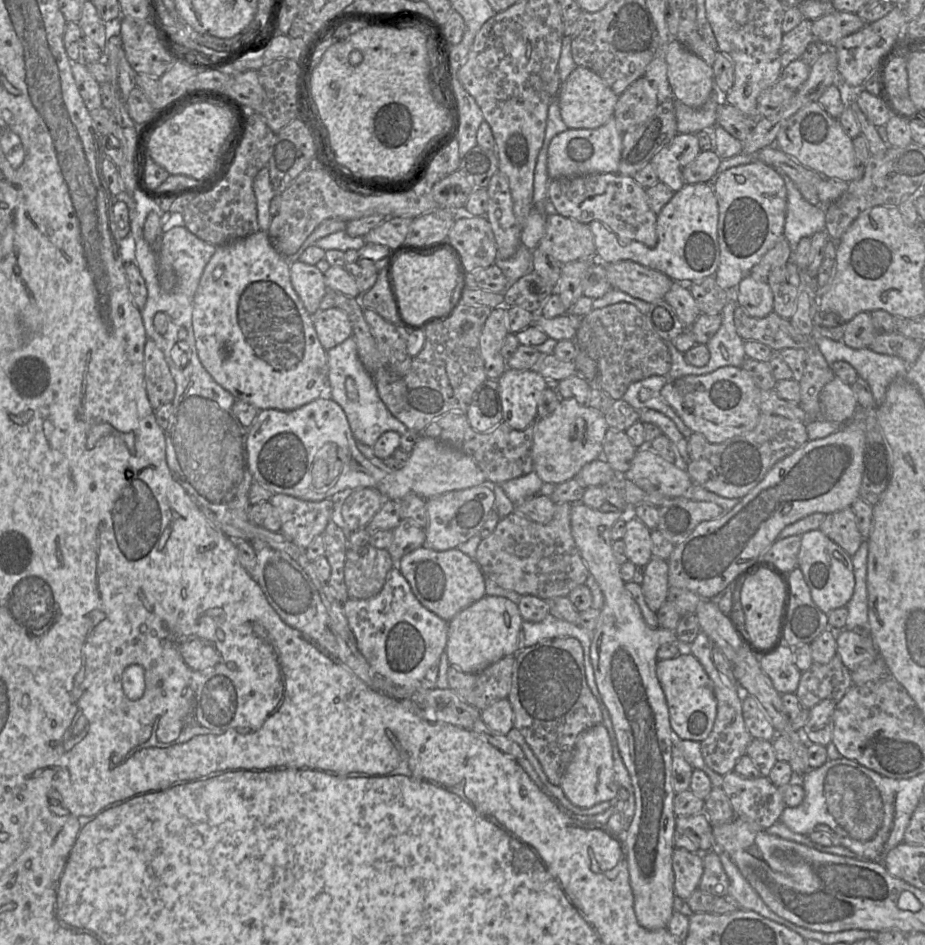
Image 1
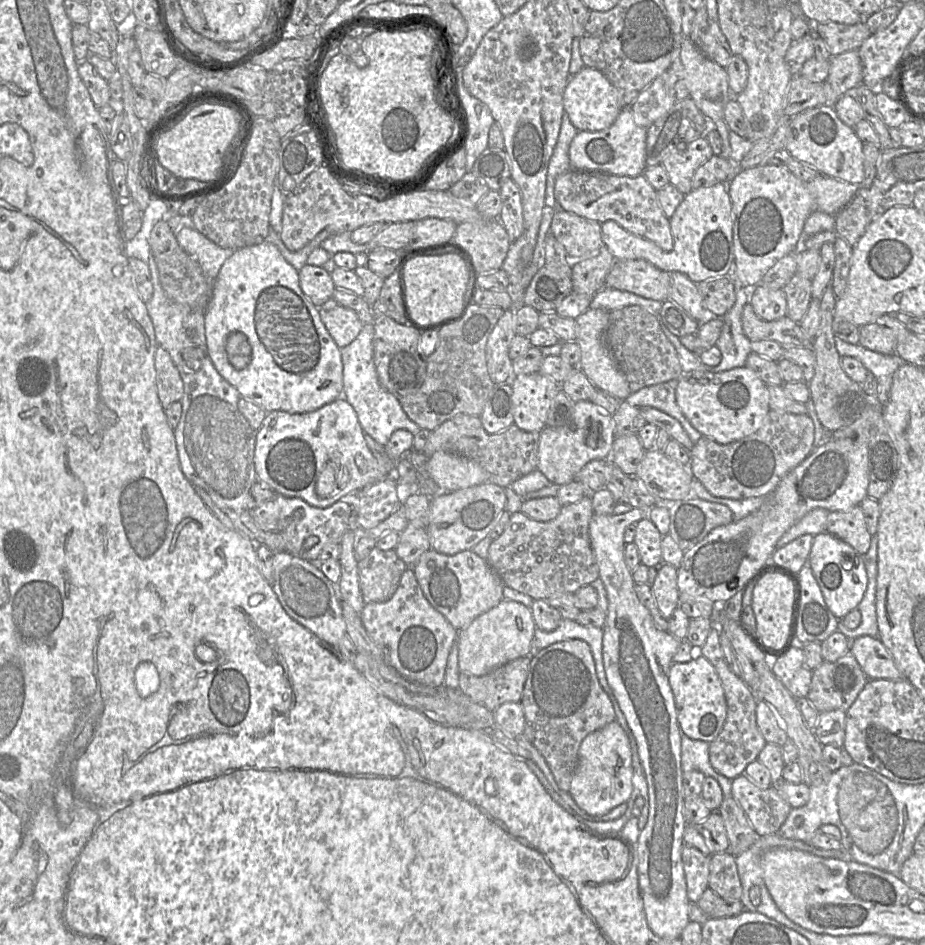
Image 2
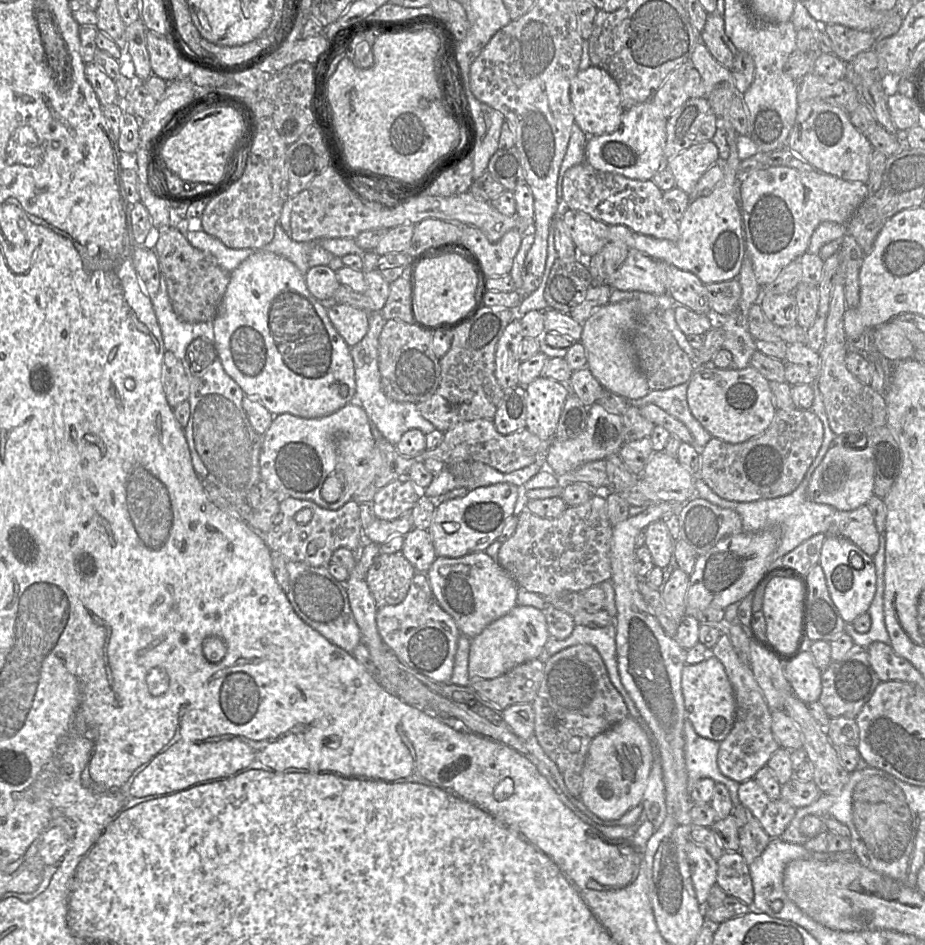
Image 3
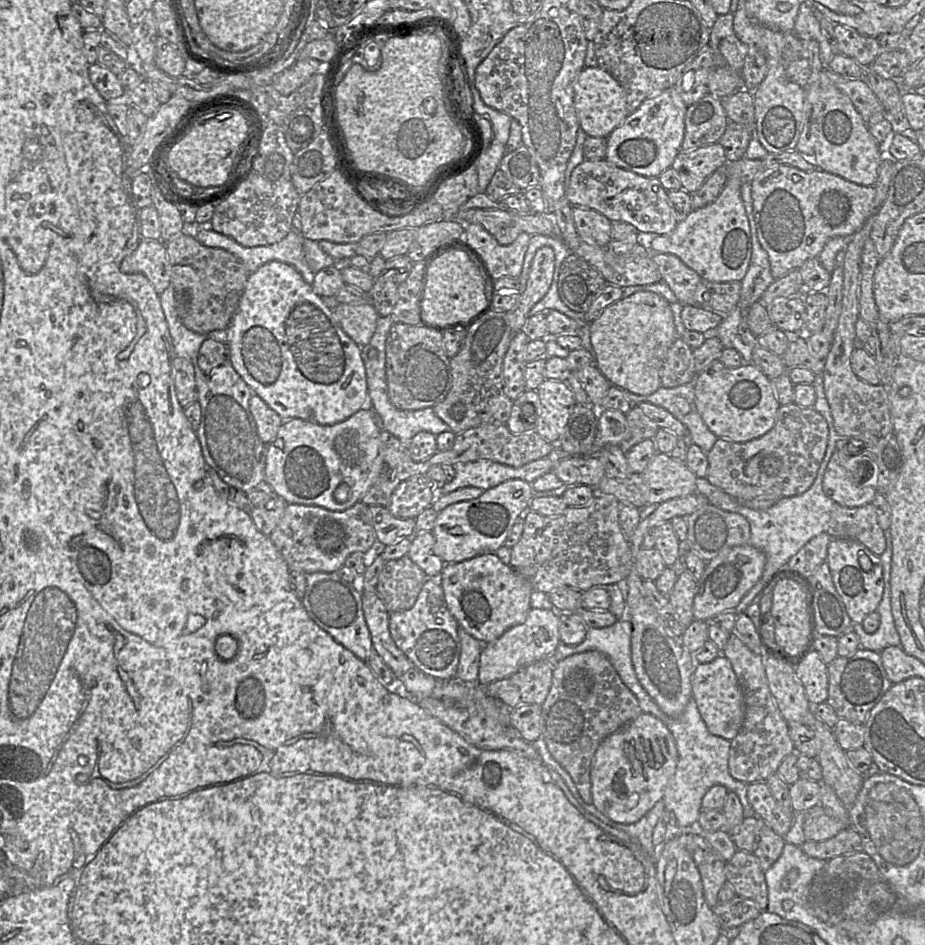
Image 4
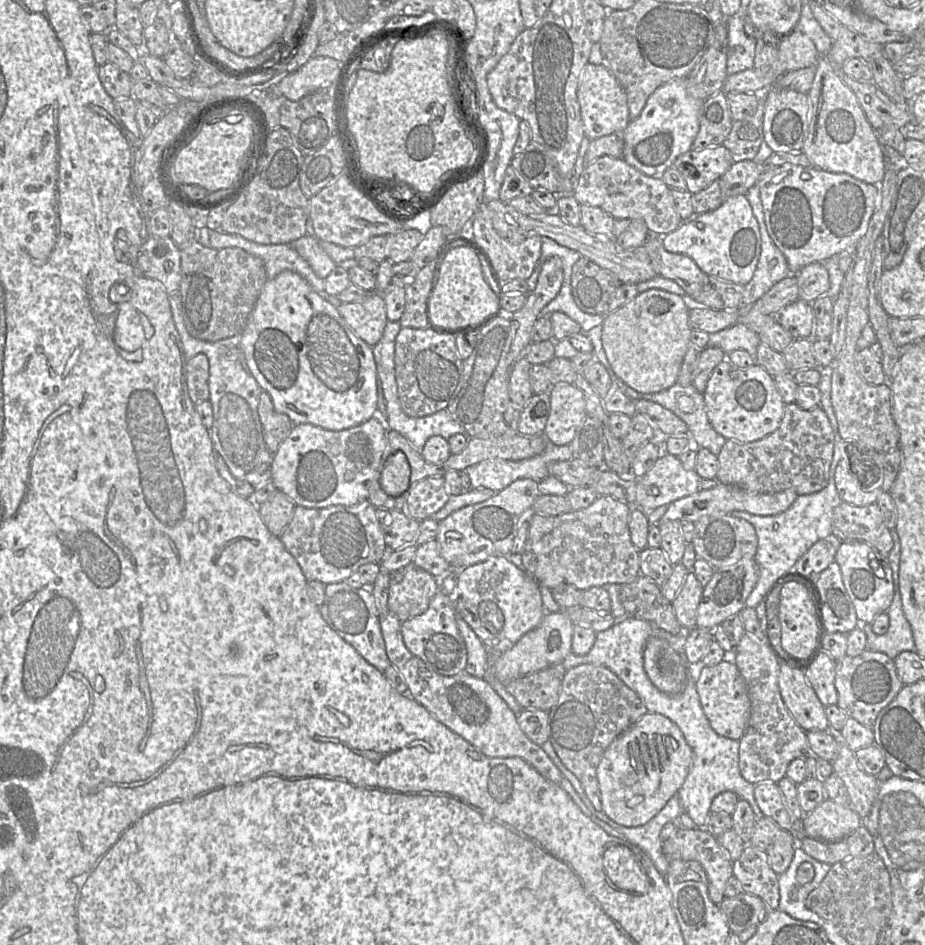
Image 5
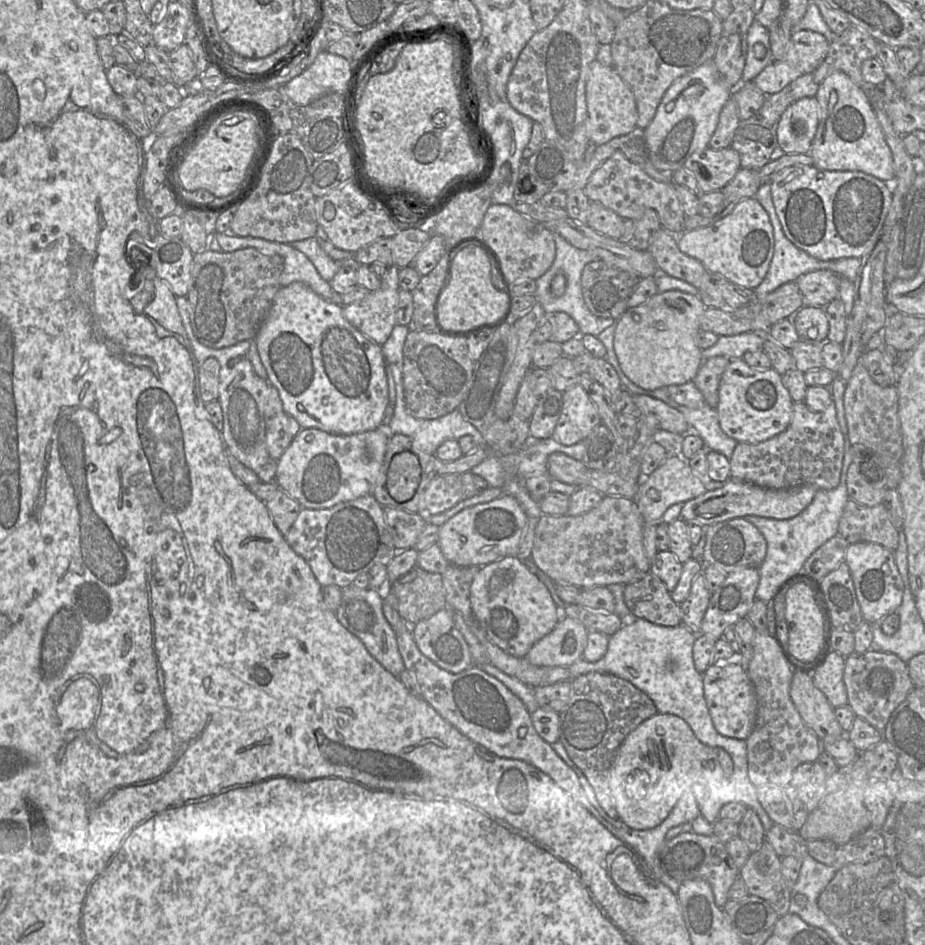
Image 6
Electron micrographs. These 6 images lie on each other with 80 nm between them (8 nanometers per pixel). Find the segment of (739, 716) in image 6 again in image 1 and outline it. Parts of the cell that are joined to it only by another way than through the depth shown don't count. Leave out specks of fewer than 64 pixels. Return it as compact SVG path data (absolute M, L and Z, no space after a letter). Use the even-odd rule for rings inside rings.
M692 654L672 659L661 659L656 674L665 693L669 708L670 725L682 740L702 742L711 733L717 715L714 683L699 660Z

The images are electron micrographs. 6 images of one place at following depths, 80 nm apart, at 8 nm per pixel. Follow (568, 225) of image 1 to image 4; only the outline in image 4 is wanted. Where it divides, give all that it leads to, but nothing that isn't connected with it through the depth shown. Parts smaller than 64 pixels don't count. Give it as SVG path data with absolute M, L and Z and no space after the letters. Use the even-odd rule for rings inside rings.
M573 206L573 219L581 240L595 246L606 246L612 240L612 222L596 210Z

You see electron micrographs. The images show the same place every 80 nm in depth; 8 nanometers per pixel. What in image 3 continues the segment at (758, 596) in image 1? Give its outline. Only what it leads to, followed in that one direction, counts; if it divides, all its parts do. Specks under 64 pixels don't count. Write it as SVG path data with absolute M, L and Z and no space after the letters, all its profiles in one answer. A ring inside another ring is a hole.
M775 577L767 580L762 611L766 621L764 630L770 642L783 652L796 650L802 642L804 626L804 598L800 583L791 578Z

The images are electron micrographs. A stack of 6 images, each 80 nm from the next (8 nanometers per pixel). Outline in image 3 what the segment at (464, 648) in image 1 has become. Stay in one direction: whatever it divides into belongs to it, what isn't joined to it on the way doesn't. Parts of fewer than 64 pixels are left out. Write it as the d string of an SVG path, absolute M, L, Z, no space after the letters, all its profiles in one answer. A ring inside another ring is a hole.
M516 605L506 615L489 624L471 639L468 673L470 678L493 679L526 661L539 658L550 638L542 610Z

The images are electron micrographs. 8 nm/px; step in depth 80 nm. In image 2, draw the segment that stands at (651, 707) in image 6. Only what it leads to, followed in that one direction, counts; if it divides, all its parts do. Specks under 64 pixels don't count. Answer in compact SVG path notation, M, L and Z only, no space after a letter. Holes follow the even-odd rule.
M569 639L549 645L531 656L529 673L520 704L525 714L523 736L544 757L558 787L568 792L578 763L578 751L581 742L588 734L603 728L616 719L611 699L599 682L590 646L584 640Z

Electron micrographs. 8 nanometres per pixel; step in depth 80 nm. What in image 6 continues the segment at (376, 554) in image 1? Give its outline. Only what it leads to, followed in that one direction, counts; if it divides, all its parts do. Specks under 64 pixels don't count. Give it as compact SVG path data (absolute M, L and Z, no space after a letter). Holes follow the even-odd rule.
M414 566L391 583L395 609L408 623L415 624L448 607L442 574Z

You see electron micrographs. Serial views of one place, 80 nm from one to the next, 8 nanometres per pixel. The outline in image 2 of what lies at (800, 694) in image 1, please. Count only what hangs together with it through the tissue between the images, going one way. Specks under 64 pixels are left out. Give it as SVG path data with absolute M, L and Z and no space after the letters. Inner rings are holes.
M848 652L812 671L807 699L819 712L847 711L868 681L855 656Z

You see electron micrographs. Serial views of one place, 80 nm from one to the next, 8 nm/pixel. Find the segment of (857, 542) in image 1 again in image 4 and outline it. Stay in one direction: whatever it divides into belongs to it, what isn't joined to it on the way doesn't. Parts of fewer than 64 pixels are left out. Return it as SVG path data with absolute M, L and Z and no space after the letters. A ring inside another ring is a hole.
M871 503L861 507L851 508L839 505L830 514L826 533L834 538L858 541L878 556L880 556L886 548L884 531L878 524L877 513Z

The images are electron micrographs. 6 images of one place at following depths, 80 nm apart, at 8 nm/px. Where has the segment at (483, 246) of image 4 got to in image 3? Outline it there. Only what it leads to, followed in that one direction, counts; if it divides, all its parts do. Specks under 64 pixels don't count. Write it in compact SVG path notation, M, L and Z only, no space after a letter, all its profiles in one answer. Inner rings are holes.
M465 224L459 240L478 256L485 273L491 277L510 273L523 235L518 229L513 229L506 232L499 241L491 242L480 229Z

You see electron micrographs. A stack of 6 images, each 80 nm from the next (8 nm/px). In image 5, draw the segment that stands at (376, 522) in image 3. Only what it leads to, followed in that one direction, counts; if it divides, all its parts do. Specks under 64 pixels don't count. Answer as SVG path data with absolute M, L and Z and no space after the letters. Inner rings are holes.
M376 508L376 516L389 551L414 544L419 532L419 520L410 518L399 510L387 508Z

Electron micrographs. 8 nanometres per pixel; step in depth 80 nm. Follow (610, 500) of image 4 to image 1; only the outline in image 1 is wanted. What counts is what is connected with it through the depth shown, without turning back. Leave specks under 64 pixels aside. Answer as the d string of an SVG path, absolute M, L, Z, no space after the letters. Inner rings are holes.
M571 503L556 504L556 511L548 524L540 524L514 511L501 518L495 530L479 543L475 561L486 579L505 590L521 595L532 595L547 600L556 596L567 596L575 587L586 582L590 573L576 546L571 532Z

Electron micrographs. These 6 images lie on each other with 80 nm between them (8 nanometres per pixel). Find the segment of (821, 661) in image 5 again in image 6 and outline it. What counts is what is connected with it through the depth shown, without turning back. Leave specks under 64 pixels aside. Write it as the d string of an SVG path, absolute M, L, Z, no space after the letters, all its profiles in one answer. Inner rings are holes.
M832 651L824 664L811 674L814 685L826 696L834 708L848 704L847 691L843 681L845 658L840 653Z

